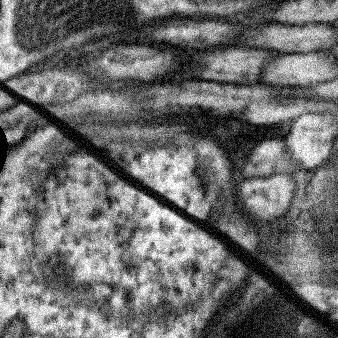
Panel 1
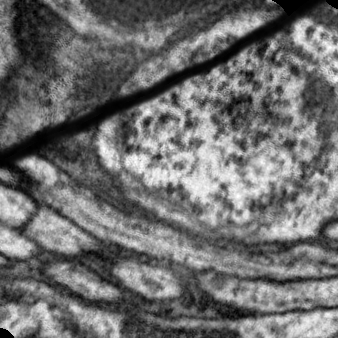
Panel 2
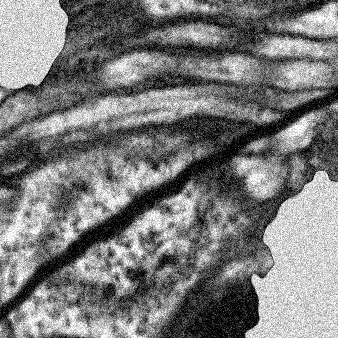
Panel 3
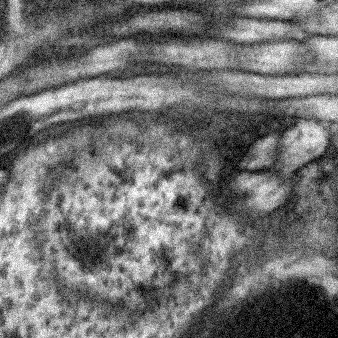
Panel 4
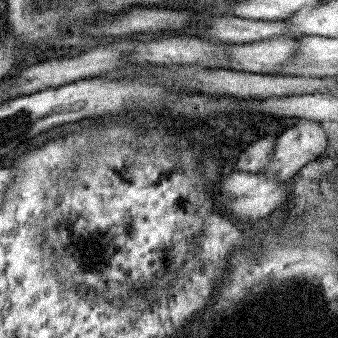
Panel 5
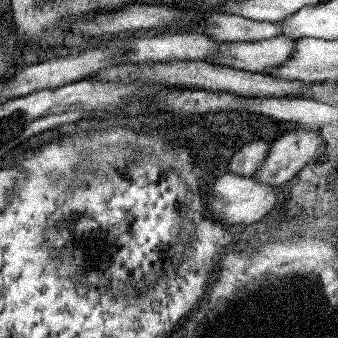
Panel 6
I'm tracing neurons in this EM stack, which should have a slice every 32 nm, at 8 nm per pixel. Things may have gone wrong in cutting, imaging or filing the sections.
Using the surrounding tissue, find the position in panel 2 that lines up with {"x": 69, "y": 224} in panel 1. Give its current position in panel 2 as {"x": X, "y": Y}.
{"x": 289, "y": 140}

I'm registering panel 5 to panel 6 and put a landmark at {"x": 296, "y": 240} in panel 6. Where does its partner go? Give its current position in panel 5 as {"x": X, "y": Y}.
{"x": 298, "y": 242}

